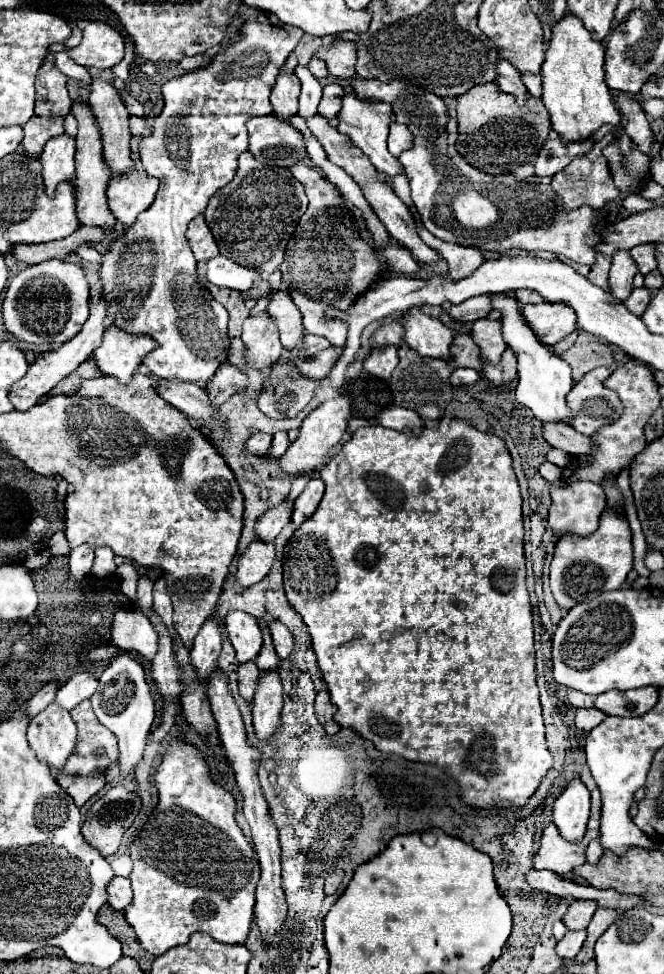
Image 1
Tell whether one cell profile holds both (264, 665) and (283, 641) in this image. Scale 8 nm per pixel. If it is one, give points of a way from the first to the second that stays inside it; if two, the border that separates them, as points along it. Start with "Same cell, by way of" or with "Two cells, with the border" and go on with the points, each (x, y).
Two cells, with the border (268, 621), (267, 628), (271, 633), (273, 644), (280, 660)

